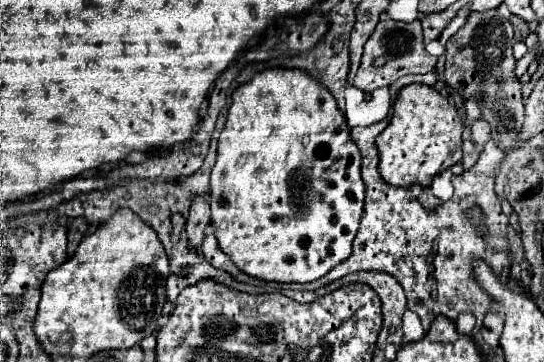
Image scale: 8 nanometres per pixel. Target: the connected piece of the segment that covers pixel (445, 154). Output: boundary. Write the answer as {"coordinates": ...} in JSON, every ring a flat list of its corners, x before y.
{"coordinates":[[409,84,401,88,389,126,377,136,379,174,391,186,429,186,431,178,461,160,463,122,455,106,435,88,425,84]]}

